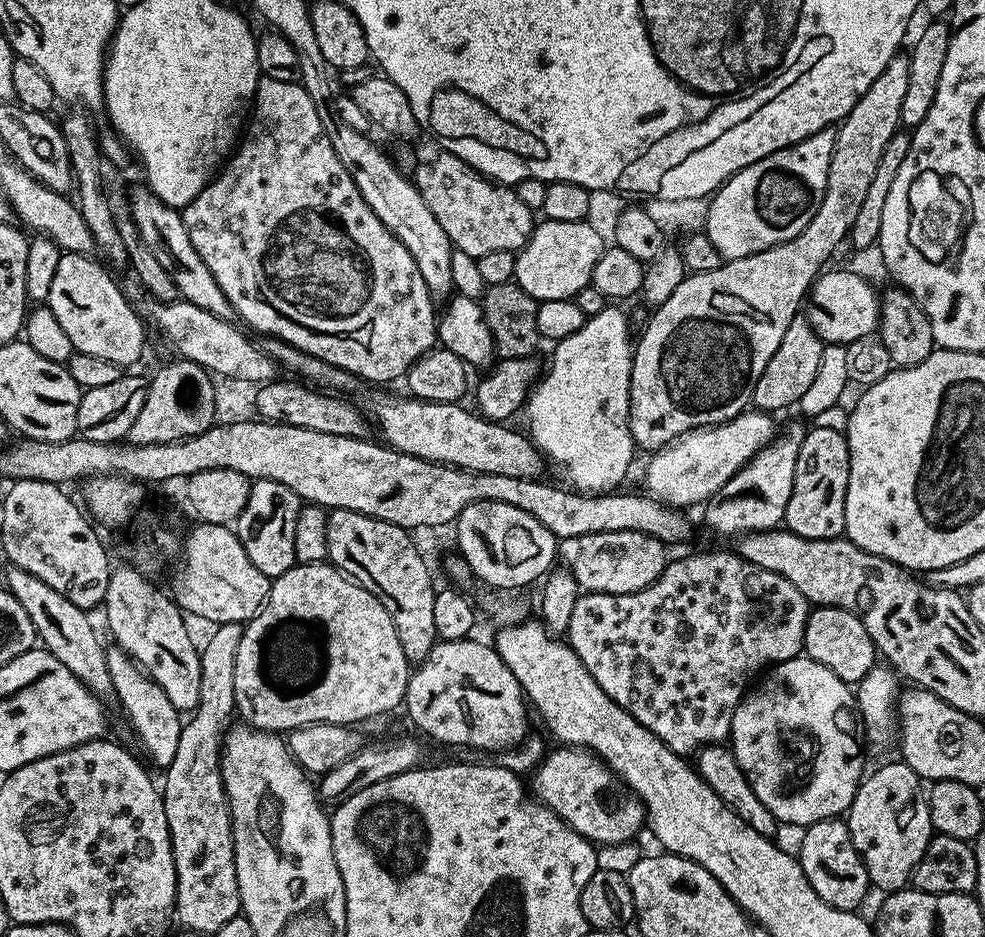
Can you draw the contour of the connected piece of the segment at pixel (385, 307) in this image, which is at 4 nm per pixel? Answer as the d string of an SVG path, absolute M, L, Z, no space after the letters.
M261 76L250 105L250 119L243 129L238 147L227 157L226 163L209 180L208 185L182 209L182 215L186 230L190 234L190 242L194 242L194 250L198 250L202 262L206 262L206 270L210 270L218 286L222 286L222 294L226 294L233 313L237 317L241 316L253 328L253 333L276 336L290 346L304 350L306 354L314 354L314 358L322 358L322 362L330 362L350 374L359 376L361 381L373 380L376 384L396 380L399 376L401 379L419 359L437 347L438 308L431 292L427 290L426 282L422 280L422 274L418 272L414 258L363 200L354 178L338 160L322 121L318 118L318 110L314 110L314 102L310 94L306 94L303 84L277 82L275 78Z

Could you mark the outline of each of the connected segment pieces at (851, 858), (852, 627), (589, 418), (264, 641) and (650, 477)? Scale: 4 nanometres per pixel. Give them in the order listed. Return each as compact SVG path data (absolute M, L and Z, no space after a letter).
M840 818L814 822L803 829L801 836L804 837L800 840L798 859L802 870L806 874L806 878L810 882L810 886L814 886L814 894L818 894L818 898L822 898L822 902L826 902L838 910L846 910L847 912L857 911L861 907L859 904L868 896L870 881L866 866L862 862L862 858L858 854L858 850L852 841L852 835L850 834L847 823Z
M816 606L809 611L802 652L809 660L826 666L826 670L834 670L834 674L850 686L859 684L878 664L878 653L870 634L866 634L866 626L862 626L854 614L841 608Z
M604 307L602 314L587 317L583 326L574 330L570 338L555 341L552 361L546 364L542 375L532 385L522 409L522 417L528 423L527 435L541 456L551 463L553 460L560 467L561 474L569 480L567 483L575 491L585 494L603 494L619 489L634 453L628 425L634 340L628 337L627 318L616 308L619 307Z
M325 562L323 564L298 564L292 565L290 570L286 570L282 575L275 577L271 581L268 589L268 601L264 603L260 613L255 618L248 621L244 625L244 633L242 634L242 642L238 642L238 658L234 658L234 698L236 699L236 712L239 719L243 723L254 727L261 728L264 732L275 732L277 734L287 734L293 728L301 728L307 724L346 724L349 726L360 726L363 720L372 720L375 716L384 716L387 712L392 712L397 707L398 709L404 703L404 695L408 689L408 677L410 675L410 665L406 654L402 654L402 642L398 642L398 630L394 630L394 622L390 618L390 614L386 614L386 606L382 606L382 602L378 602L378 598L374 598L374 594L370 594L370 590L366 590L362 585L357 584L355 580L351 580L345 576L339 568L333 568L331 563Z
M745 410L724 424L695 428L665 448L655 449L644 468L647 495L670 508L681 510L688 510L691 504L703 505L726 481L734 478L734 474L738 474L758 450L770 443L774 435L772 420L767 412Z

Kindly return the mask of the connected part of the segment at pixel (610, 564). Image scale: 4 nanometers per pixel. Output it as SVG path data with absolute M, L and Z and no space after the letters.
M618 530L610 534L582 534L578 538L559 541L558 556L563 567L568 568L584 592L605 592L606 594L630 594L650 586L670 562L669 549L658 538L634 530Z

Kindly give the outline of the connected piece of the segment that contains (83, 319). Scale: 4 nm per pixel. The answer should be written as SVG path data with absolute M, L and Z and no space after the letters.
M78 252L61 255L46 306L58 318L62 330L66 330L66 338L70 338L75 351L127 366L144 352L144 324L112 281L109 269L99 259L92 258Z

